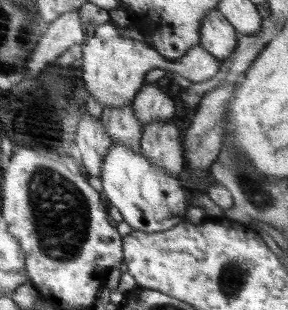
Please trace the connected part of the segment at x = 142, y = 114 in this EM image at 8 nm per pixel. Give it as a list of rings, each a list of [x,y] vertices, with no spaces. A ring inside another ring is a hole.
[[[148,82],[142,90],[138,91],[137,97],[131,104],[140,124],[146,125],[150,122],[169,120],[174,115],[174,103],[170,94],[160,90],[156,82]]]

